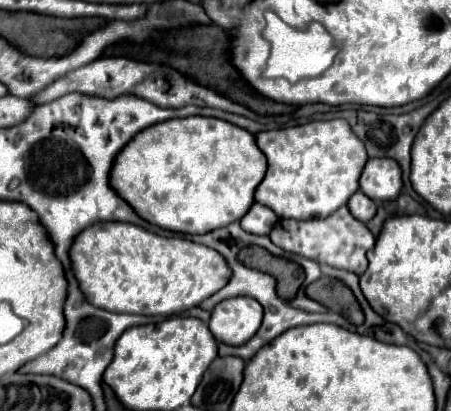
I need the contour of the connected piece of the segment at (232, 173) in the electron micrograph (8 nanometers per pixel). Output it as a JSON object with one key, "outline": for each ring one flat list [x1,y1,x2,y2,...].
{"outline":[[187,116,165,120,153,124,151,128,145,128,143,132,137,132,137,136,129,140,117,154,111,166,109,182,113,190,127,204,131,204,143,220,175,232,203,234,241,220,255,202,253,194,259,182,263,180,265,172,265,154,259,150,255,136,251,132,225,120]]}

